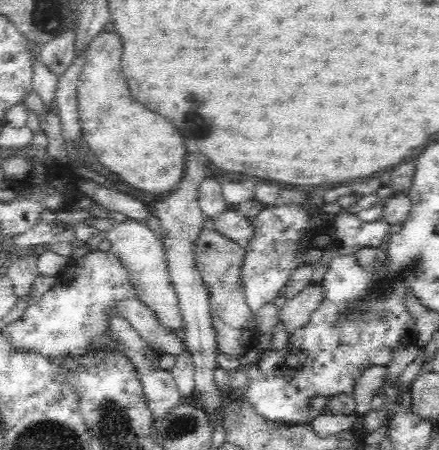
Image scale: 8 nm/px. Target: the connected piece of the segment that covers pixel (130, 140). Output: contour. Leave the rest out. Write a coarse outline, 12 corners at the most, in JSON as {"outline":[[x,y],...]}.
{"outline":[[121,41],[86,47],[77,119],[91,153],[149,195],[187,175],[183,135],[131,99]]}

